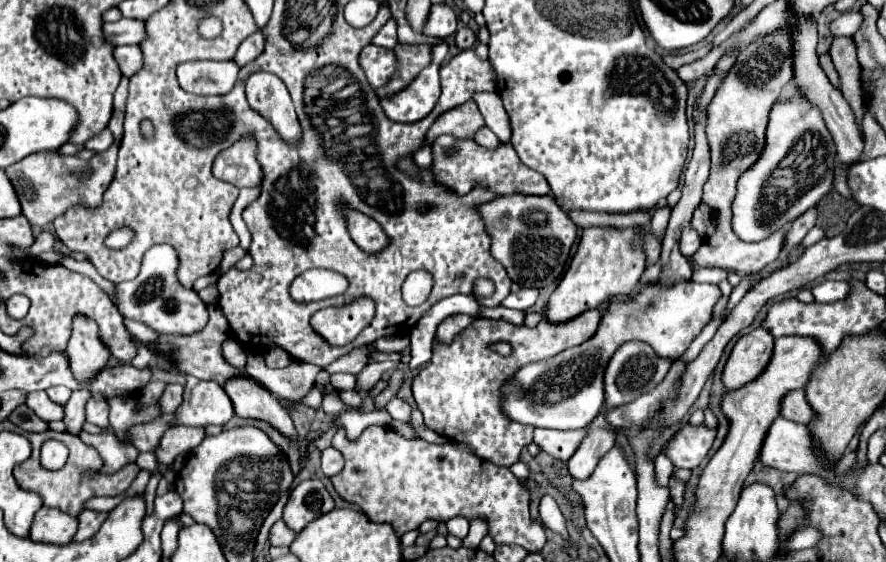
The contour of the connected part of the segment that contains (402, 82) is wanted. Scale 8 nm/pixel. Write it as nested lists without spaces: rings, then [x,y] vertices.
[[[421,43],[421,45],[397,45],[395,53],[397,53],[397,71],[393,75],[393,79],[385,85],[377,89],[379,97],[391,97],[397,95],[399,91],[403,91],[403,87],[407,87],[411,83],[411,79],[415,79],[415,75],[419,75],[419,71],[423,71],[423,67],[427,67],[427,61],[431,59],[431,47],[429,43]]]

